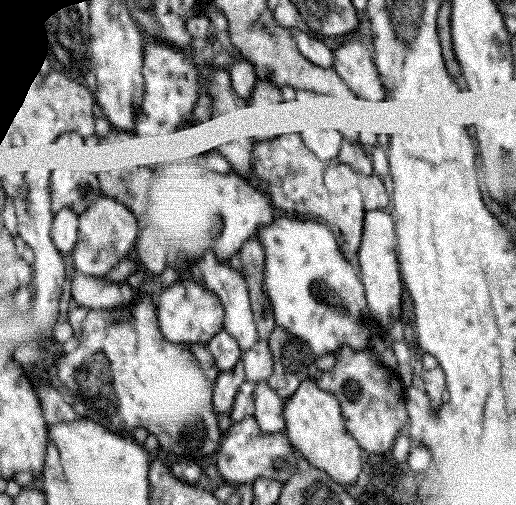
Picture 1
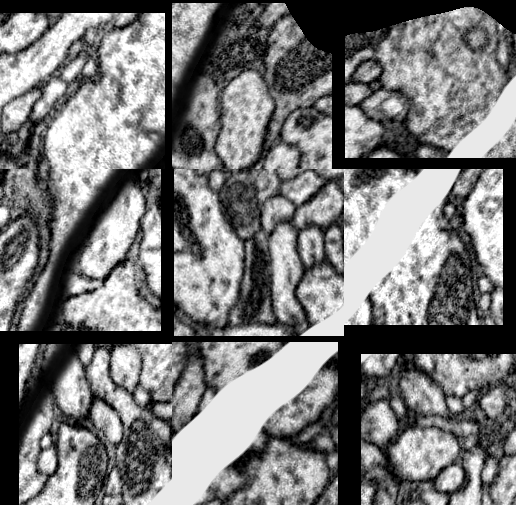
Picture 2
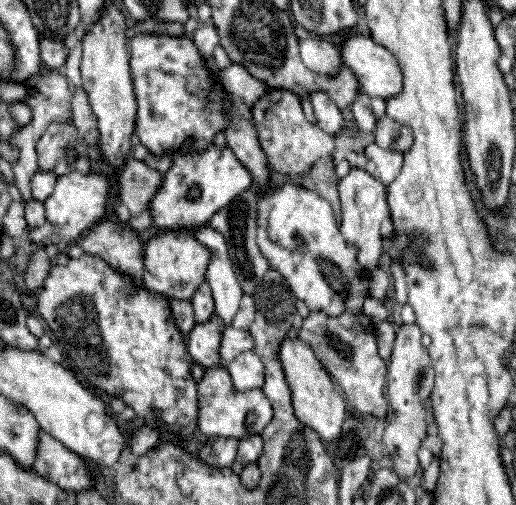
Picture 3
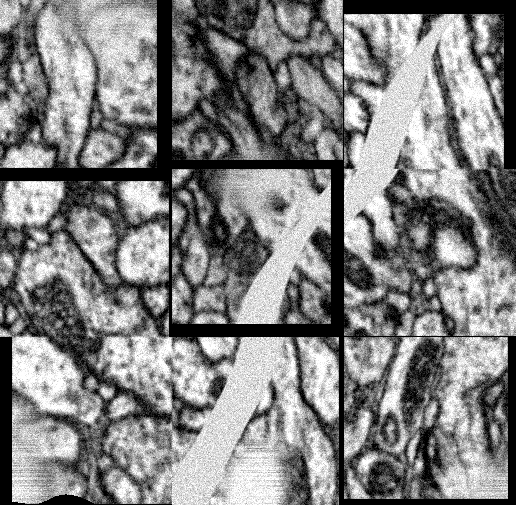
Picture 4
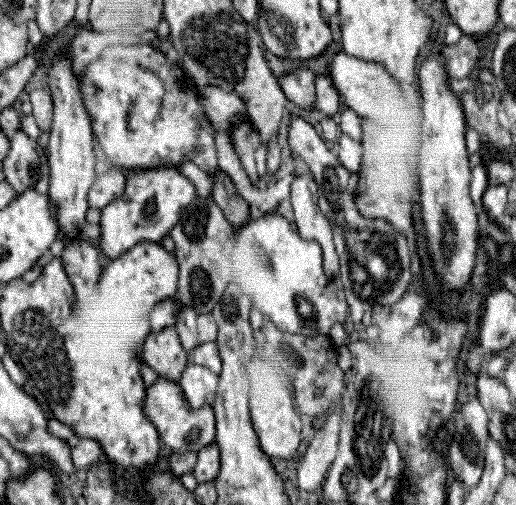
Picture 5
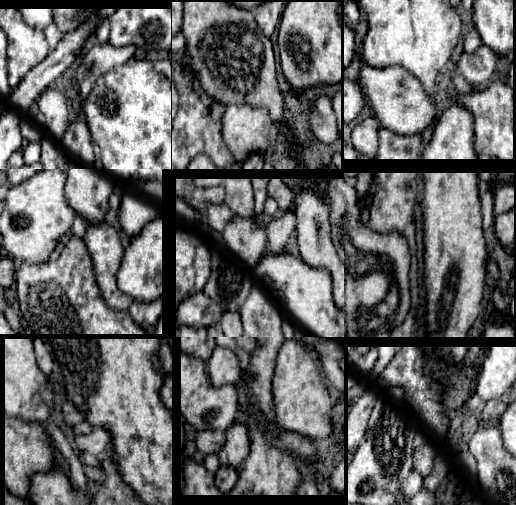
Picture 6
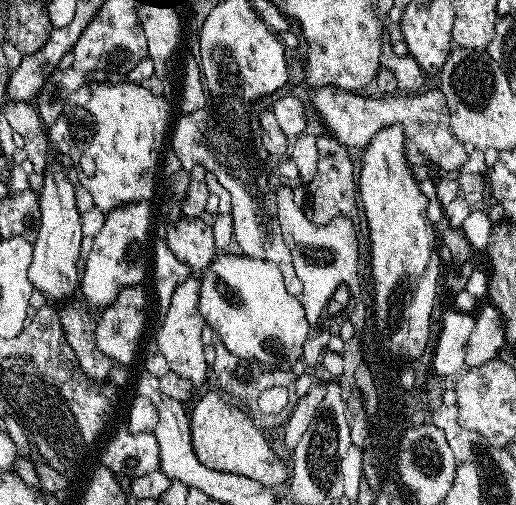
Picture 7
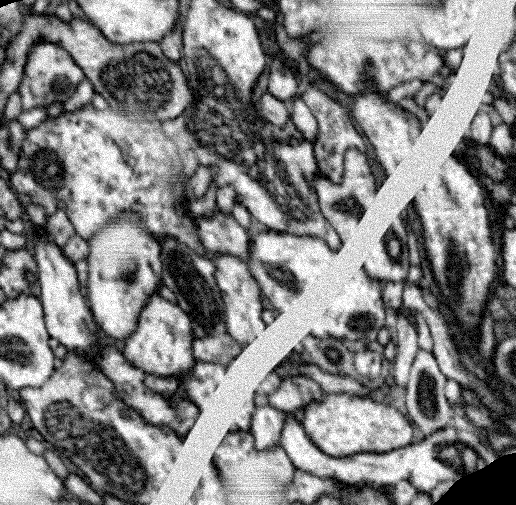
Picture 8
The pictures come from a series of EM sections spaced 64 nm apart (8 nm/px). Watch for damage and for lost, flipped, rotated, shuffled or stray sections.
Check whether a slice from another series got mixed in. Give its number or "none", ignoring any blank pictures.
none

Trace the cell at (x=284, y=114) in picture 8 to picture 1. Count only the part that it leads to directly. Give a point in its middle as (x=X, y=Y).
(x=315, y=51)

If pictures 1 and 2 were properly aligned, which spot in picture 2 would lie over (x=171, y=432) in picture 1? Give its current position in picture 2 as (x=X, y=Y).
(x=387, y=190)

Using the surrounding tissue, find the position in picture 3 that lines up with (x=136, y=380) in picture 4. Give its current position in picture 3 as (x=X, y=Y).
(x=149, y=413)

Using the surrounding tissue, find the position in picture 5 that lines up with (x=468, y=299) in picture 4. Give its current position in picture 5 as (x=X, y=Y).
(x=399, y=327)

